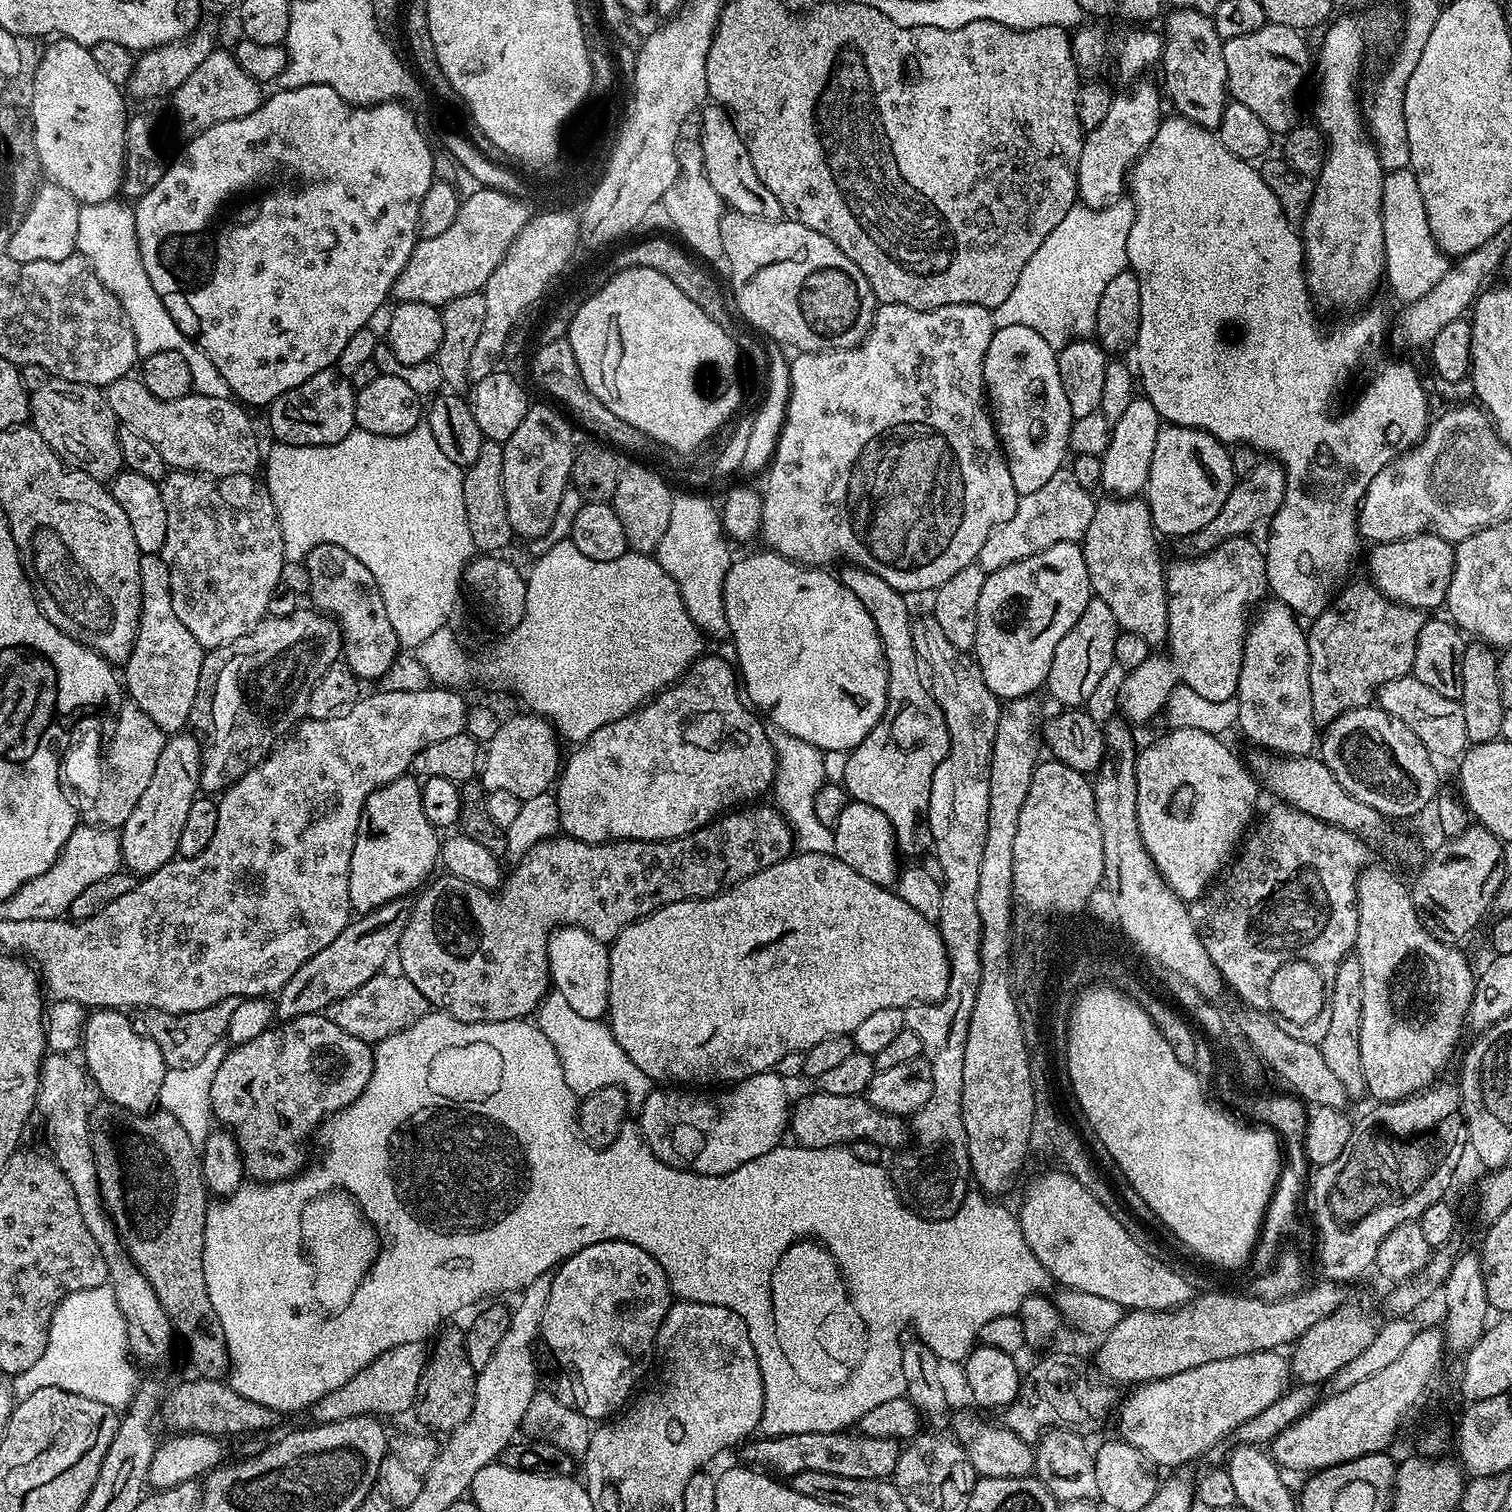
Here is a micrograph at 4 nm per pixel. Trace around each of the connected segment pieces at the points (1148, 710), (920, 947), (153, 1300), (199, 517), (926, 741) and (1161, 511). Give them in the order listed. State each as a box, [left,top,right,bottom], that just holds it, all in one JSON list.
[[1119,535,1269,726],[606,851,952,1086],[35,1054,174,1364],[160,470,284,650],[838,563,948,849],[1146,423,1237,538]]

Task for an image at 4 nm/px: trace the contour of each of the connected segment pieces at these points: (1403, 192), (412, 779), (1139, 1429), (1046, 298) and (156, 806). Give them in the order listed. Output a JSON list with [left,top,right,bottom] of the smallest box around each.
[[1382,167,1450,305],[348,774,442,913],[1118,1350,1289,1469],[991,202,1136,350],[119,730,201,877]]

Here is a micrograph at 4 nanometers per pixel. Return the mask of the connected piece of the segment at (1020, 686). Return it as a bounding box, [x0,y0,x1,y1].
[974,542,1093,702]

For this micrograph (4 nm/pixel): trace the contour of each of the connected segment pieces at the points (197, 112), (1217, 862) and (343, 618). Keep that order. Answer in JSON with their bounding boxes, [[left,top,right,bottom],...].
[[170,51,266,134],[1136,728,1257,902],[302,544,402,681]]

